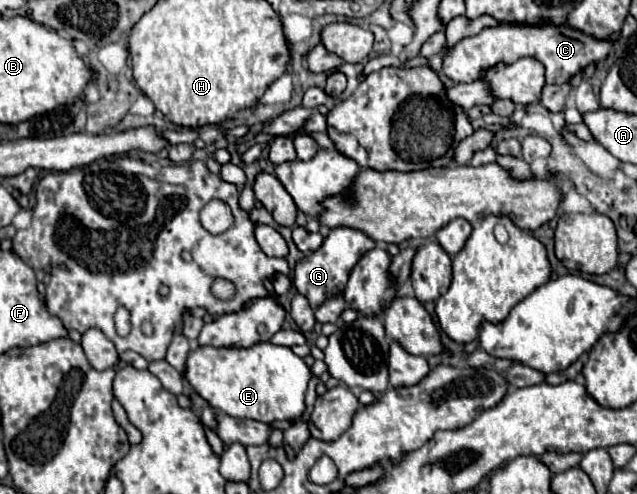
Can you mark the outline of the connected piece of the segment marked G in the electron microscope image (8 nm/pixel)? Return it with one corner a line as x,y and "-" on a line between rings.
351,227
331,229
331,233
325,237
323,245
317,251
307,253
307,257
297,263
297,267
295,267
297,291
309,299
313,309
317,309
325,299
335,297
345,291
351,267
373,247
375,247
375,241
359,229
351,229

